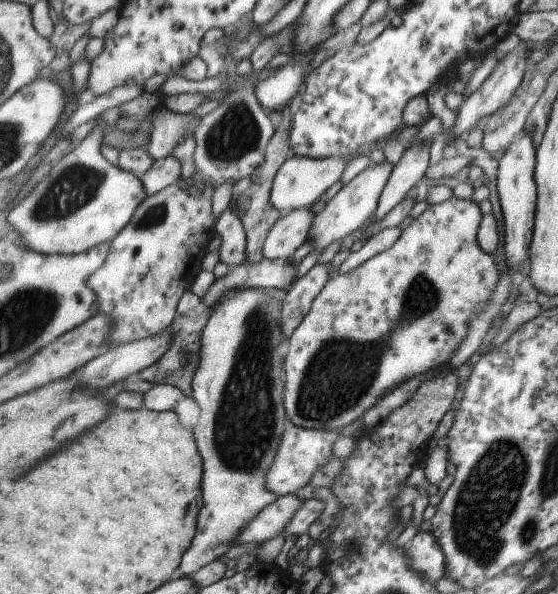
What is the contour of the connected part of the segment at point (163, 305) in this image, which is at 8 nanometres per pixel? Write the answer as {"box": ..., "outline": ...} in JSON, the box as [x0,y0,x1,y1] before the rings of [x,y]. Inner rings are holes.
{"box":[90,184,217,346],"outline":[[[173,184],[143,202],[135,213],[134,220],[113,240],[107,265],[90,279],[90,286],[98,293],[99,314],[111,316],[114,323],[109,337],[111,346],[146,340],[175,325],[179,317],[180,301],[190,291],[198,266],[208,251],[208,245],[217,235],[217,223],[211,192],[183,189]]]}

